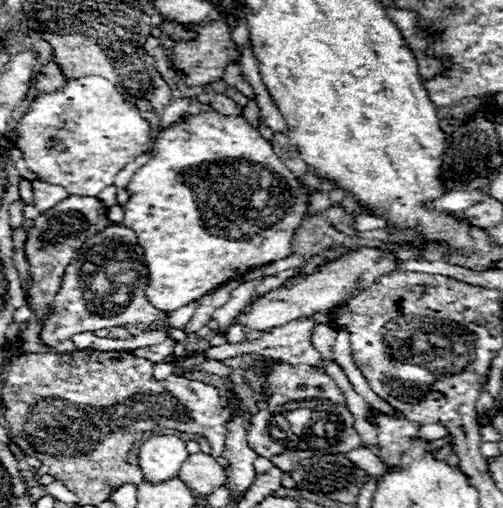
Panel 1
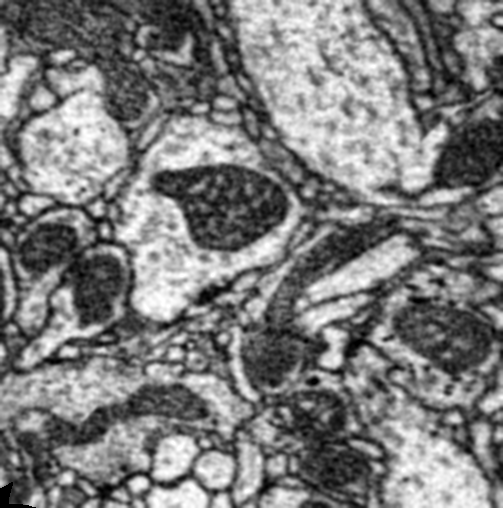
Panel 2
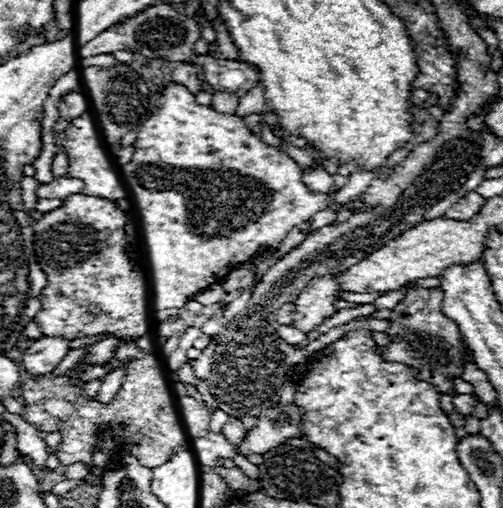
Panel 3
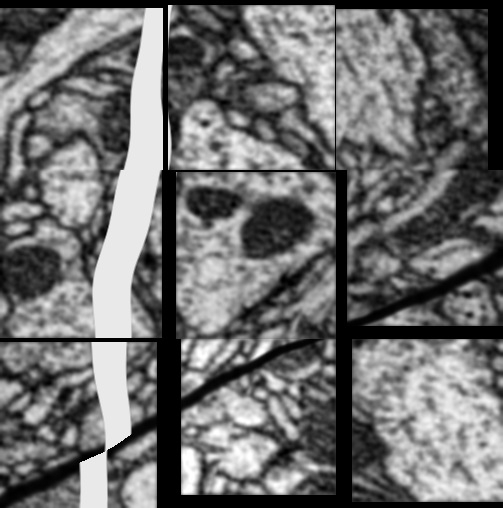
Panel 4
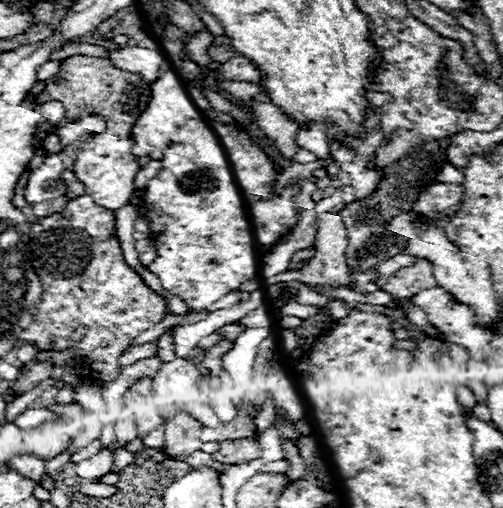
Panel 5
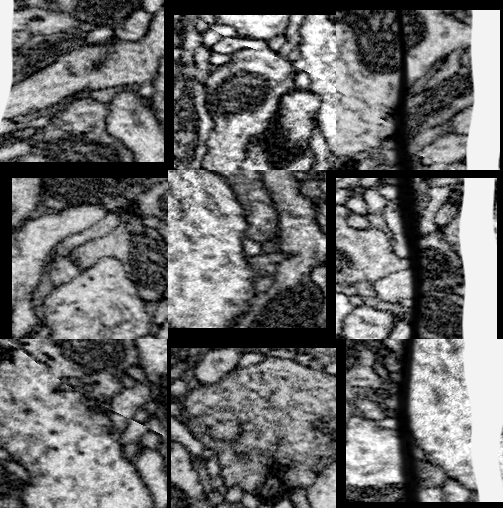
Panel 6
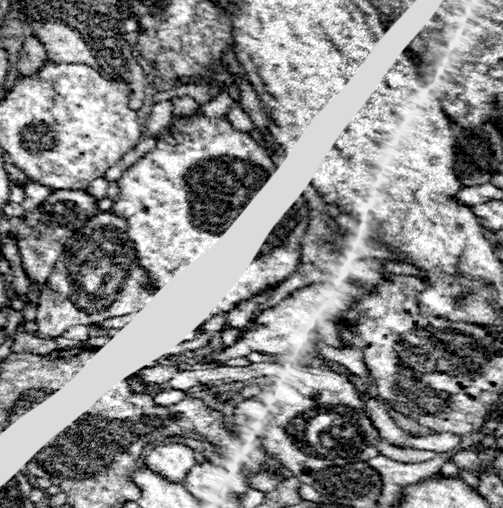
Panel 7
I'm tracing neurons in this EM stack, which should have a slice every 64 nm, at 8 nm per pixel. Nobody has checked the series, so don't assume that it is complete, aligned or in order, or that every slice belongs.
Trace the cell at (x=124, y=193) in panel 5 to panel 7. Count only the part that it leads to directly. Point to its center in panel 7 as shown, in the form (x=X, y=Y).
(x=63, y=127)

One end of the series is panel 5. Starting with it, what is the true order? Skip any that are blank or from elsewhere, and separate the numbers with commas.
5, 4, 3, 6, 2, 1, 7

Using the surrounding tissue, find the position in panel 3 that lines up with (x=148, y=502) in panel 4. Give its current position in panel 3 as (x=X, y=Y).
(x=178, y=498)

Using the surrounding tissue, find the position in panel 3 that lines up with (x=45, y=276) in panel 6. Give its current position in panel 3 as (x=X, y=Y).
(x=52, y=101)

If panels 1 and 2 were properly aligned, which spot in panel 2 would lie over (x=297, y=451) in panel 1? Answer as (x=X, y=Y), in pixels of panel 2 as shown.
(x=308, y=442)

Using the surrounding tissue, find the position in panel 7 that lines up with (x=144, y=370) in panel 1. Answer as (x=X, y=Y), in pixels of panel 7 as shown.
(x=156, y=389)

